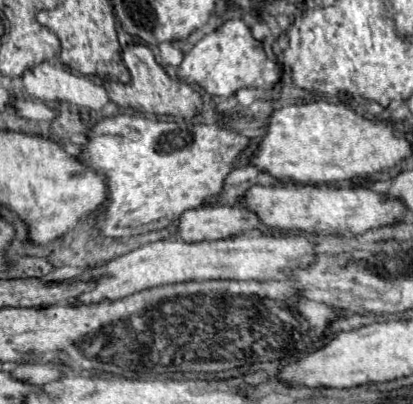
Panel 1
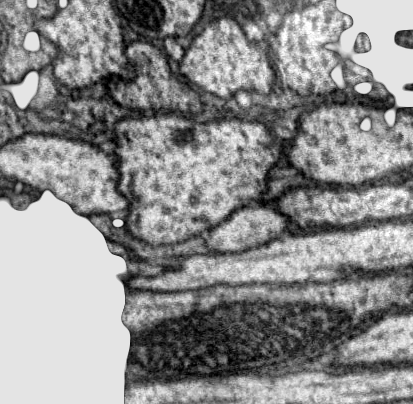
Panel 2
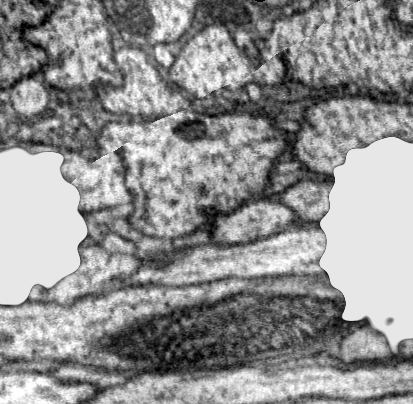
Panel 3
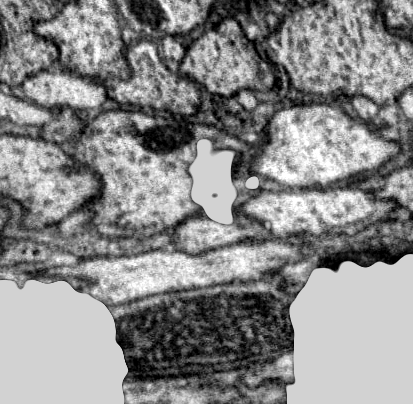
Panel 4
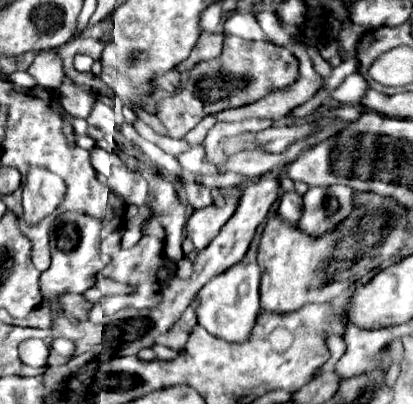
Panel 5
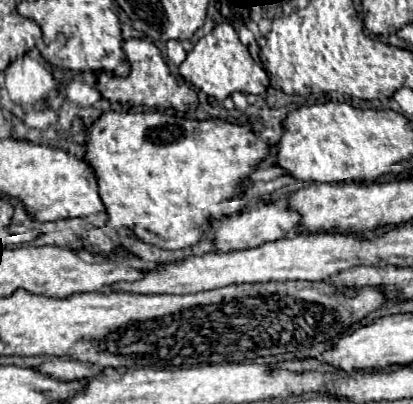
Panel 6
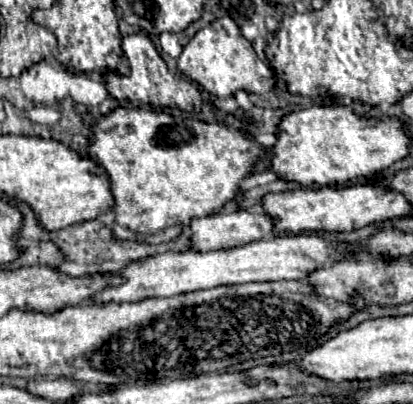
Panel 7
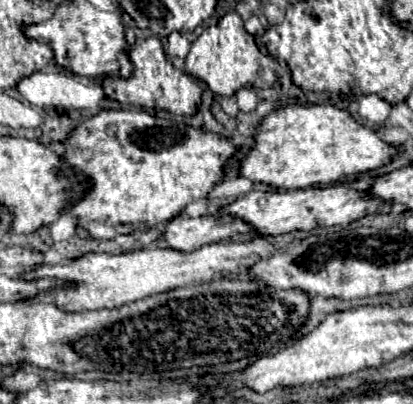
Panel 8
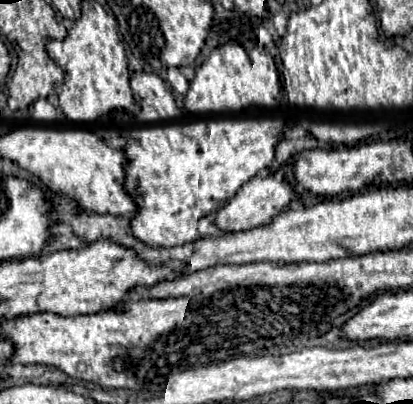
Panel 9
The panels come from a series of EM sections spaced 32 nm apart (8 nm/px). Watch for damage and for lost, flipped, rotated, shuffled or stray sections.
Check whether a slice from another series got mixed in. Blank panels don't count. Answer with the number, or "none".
5

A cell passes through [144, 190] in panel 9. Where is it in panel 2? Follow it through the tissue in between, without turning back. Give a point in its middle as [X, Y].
[180, 177]

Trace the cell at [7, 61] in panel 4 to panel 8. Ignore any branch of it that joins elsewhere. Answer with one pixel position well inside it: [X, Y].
[9, 9]

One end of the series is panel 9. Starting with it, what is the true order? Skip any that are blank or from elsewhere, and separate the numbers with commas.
9, 2, 3, 6, 7, 1, 4, 8

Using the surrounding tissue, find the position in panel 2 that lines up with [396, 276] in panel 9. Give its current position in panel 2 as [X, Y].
[403, 297]

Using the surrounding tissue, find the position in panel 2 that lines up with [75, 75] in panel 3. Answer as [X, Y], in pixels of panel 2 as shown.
[86, 68]

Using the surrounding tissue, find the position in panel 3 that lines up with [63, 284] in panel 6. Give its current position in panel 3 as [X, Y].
[63, 288]

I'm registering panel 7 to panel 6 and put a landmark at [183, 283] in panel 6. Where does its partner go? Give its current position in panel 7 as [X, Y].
[168, 283]

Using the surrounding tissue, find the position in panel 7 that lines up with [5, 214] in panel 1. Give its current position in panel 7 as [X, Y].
[8, 203]

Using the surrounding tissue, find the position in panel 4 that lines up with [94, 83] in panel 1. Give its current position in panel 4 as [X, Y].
[95, 84]

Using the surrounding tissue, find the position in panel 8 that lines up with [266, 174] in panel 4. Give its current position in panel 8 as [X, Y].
[261, 177]

